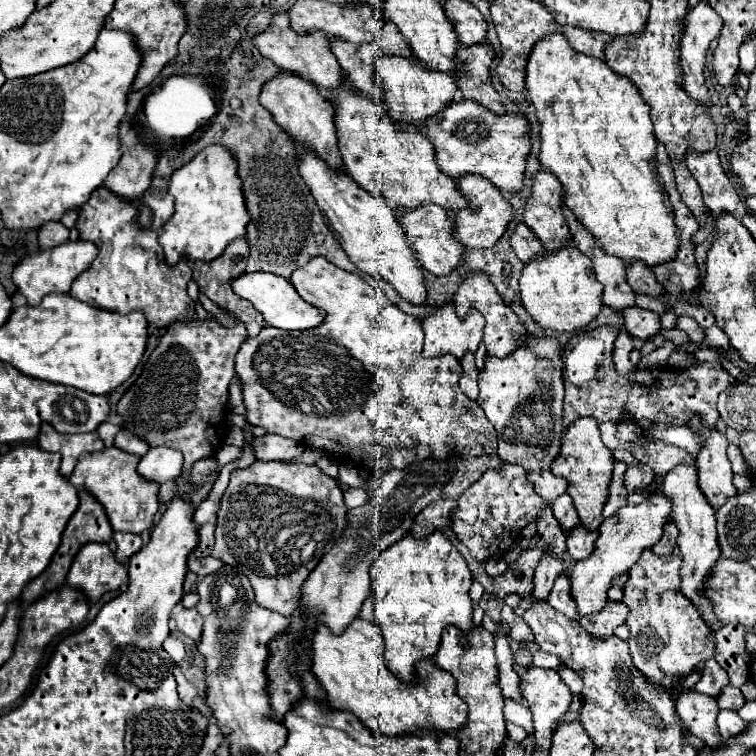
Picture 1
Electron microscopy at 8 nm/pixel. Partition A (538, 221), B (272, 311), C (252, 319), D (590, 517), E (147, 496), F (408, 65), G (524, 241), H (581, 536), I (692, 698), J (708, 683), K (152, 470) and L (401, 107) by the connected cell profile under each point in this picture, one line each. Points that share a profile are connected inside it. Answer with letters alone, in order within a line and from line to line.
A
B
C
D
E
F L
G
H
I
J
K

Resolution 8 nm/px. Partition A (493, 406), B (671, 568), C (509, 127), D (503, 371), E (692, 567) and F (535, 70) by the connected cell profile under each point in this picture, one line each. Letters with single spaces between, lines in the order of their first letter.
A D
B
C
E
F

